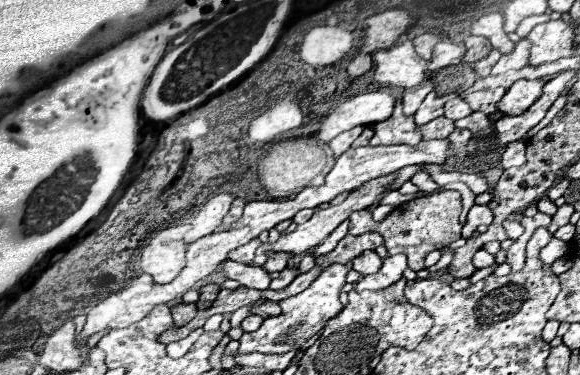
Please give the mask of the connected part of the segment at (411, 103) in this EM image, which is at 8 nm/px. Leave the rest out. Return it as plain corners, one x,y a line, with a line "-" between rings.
419,86
419,88
413,88
413,90
407,90
403,94
403,110
407,114
413,114
419,104
425,100
425,96
431,92
431,86

